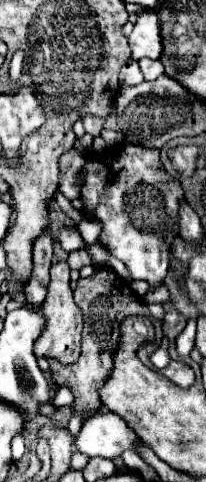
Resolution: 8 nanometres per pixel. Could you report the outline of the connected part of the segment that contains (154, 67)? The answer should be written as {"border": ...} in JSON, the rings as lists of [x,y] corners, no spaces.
{"border":[[[140,60],[140,70],[144,74],[144,80],[156,80],[164,74],[164,66],[160,60]]]}

